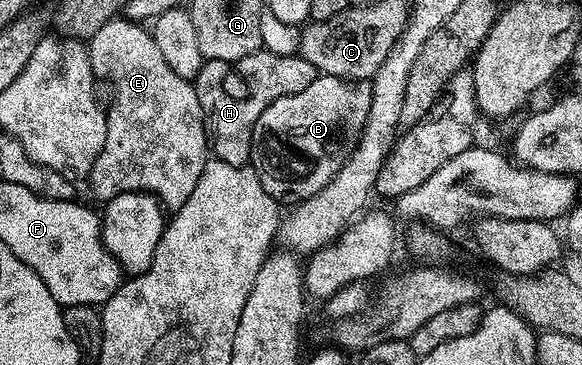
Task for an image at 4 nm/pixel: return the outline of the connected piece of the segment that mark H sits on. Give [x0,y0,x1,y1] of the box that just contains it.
[194,49,318,166]

